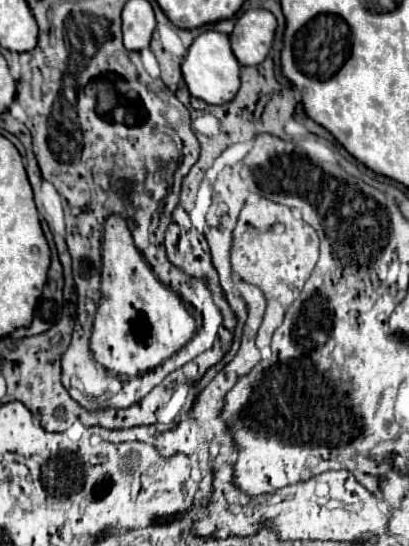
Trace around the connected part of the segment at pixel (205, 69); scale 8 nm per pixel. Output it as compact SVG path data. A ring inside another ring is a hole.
M215 30L199 34L193 40L193 44L189 46L187 56L181 64L181 70L183 70L183 78L189 86L189 92L207 104L223 106L223 104L231 102L239 90L239 62L231 52L227 34L221 34Z

